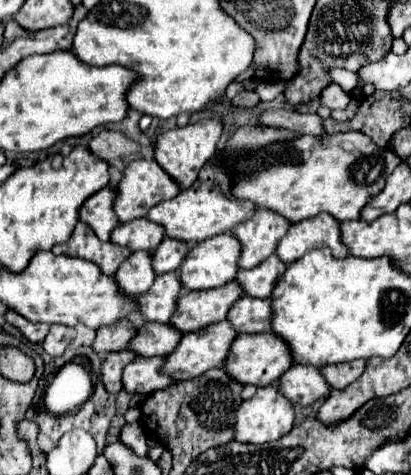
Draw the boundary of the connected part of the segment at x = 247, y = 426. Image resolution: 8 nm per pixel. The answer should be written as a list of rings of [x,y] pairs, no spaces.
[[[277,384],[259,388],[257,394],[241,404],[235,420],[235,440],[263,444],[285,436],[295,424],[295,410],[277,392]]]

